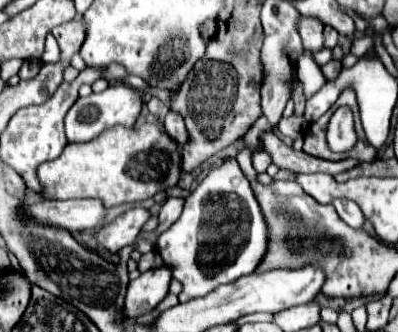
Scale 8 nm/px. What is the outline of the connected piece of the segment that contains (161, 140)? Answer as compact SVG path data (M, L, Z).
M142 124L140 128L124 128L114 126L102 132L98 138L84 142L84 144L66 144L62 156L52 162L46 162L38 168L38 180L42 184L40 196L54 198L54 200L68 200L68 198L98 198L106 208L120 206L126 202L142 202L164 188L176 186L180 180L180 146L172 140L166 132L162 132L156 124Z

